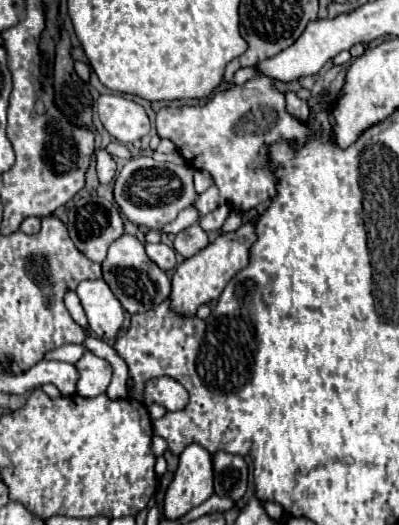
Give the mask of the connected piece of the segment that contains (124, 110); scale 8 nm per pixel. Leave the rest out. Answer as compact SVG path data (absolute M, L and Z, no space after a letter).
M121 94L99 96L97 112L105 130L123 144L133 144L149 132L149 118L143 106Z

